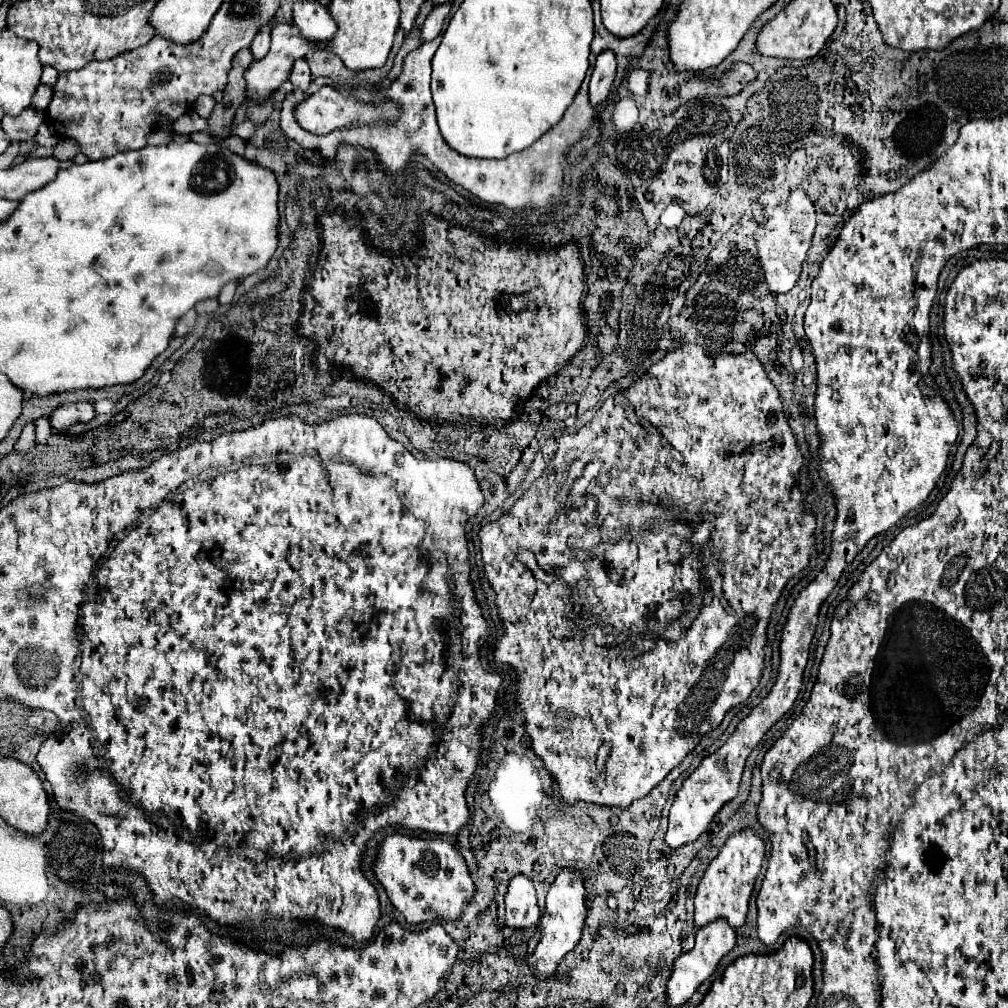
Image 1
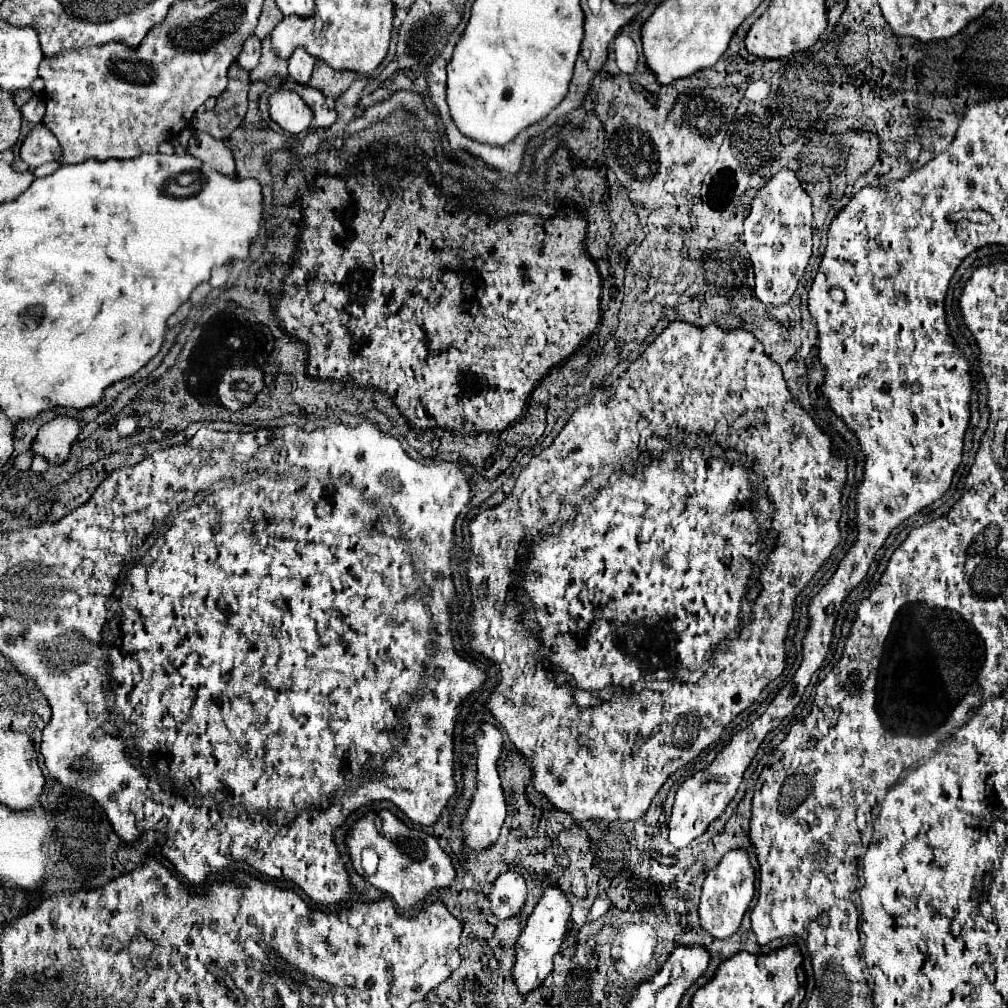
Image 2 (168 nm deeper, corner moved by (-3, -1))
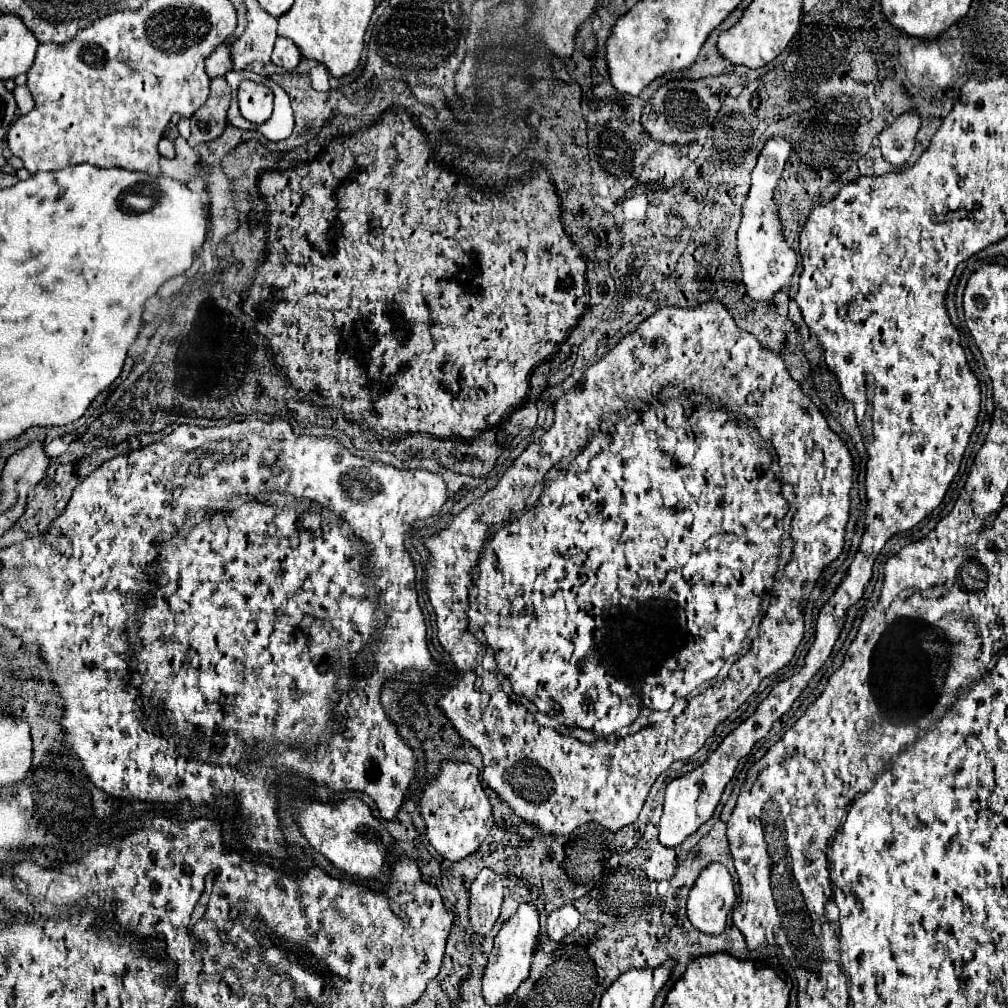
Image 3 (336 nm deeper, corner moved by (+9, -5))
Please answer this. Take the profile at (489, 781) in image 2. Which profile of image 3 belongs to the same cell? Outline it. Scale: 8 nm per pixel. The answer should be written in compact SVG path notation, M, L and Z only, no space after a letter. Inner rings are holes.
M443 760L439 772L431 778L419 798L419 812L431 846L447 860L463 860L473 854L493 826L489 798L479 782L479 770L473 764Z

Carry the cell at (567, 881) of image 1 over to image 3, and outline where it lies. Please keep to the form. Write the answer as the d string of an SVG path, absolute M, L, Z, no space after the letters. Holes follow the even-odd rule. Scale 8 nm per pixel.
M521 904L519 910L501 926L501 930L493 938L495 944L493 950L489 952L487 966L481 978L481 994L485 998L485 1004L489 1006L503 1004L517 990L517 986L529 976L531 958L537 946L537 934L539 934L539 914L535 906Z

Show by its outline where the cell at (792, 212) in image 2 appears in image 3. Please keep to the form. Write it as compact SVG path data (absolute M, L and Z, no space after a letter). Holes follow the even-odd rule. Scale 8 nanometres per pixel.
M779 134L775 138L769 138L757 158L757 164L751 172L751 190L747 196L747 202L743 206L743 218L739 224L737 240L739 240L739 260L743 266L743 284L747 288L747 294L755 300L771 300L777 290L781 290L785 284L789 284L797 260L791 246L783 240L781 234L781 222L777 218L777 206L773 202L773 190L781 178L781 172L789 160L789 154L793 150L791 138Z

